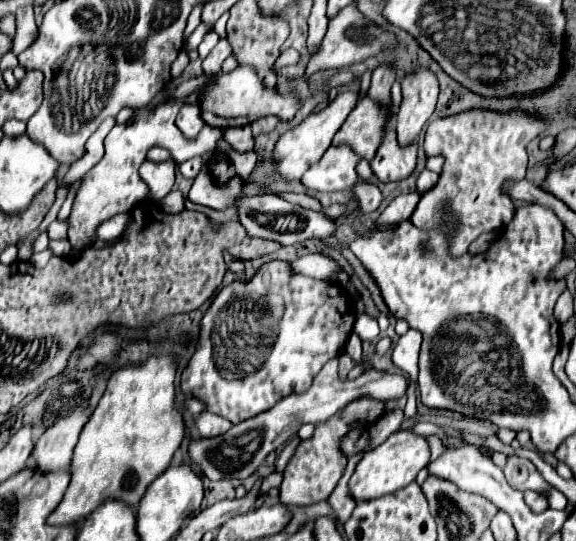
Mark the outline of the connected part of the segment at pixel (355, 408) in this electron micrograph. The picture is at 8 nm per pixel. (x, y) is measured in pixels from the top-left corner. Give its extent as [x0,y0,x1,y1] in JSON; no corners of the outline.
[279,397,385,505]

